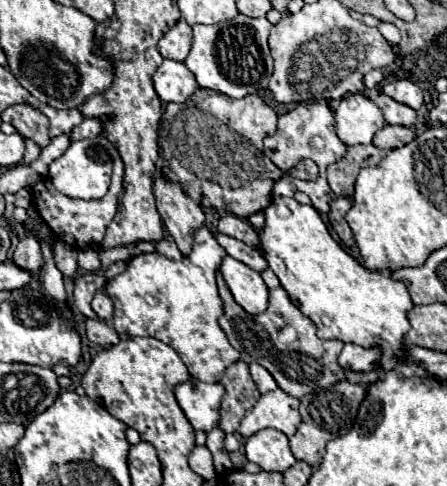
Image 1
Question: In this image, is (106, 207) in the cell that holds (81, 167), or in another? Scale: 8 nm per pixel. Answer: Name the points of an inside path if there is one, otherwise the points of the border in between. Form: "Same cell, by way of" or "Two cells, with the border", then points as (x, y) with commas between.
Two cells, with the border (47, 178), (52, 181), (54, 187), (60, 193), (72, 199), (102, 199), (108, 192), (111, 183), (115, 158), (119, 158)

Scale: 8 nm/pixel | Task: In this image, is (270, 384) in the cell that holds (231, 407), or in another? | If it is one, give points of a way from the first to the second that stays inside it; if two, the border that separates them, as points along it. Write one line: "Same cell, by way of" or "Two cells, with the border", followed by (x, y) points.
Two cells, with the border (248, 361), (250, 375), (252, 376), (252, 379), (254, 380), (254, 383), (257, 385), (258, 391), (260, 391), (261, 394)

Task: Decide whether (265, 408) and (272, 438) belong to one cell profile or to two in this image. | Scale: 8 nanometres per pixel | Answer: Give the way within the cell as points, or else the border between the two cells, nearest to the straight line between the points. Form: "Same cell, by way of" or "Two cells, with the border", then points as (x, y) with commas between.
Two cells, with the border (245, 439), (251, 437), (254, 433), (257, 433), (258, 431), (267, 428), (278, 429), (278, 431), (282, 431), (282, 433), (285, 433), (290, 439)

